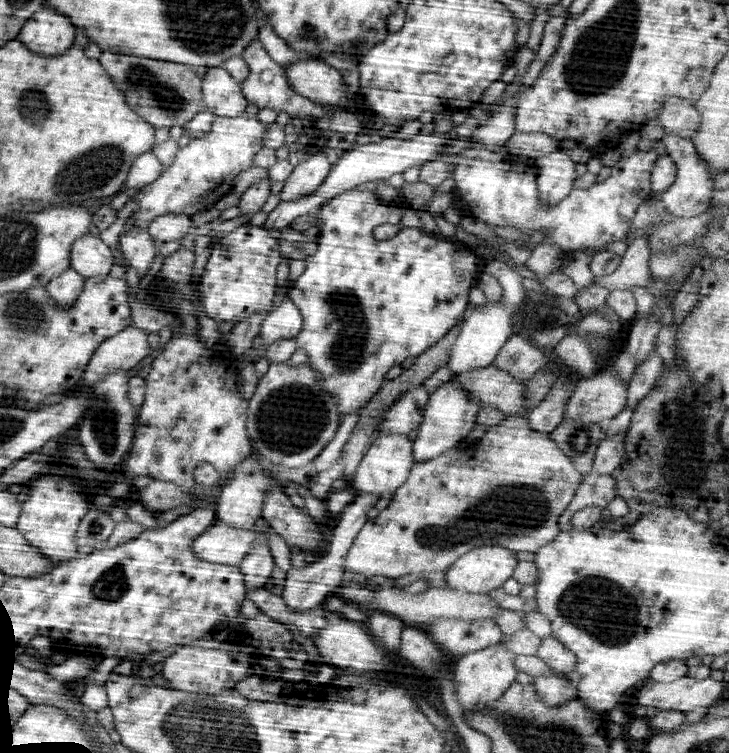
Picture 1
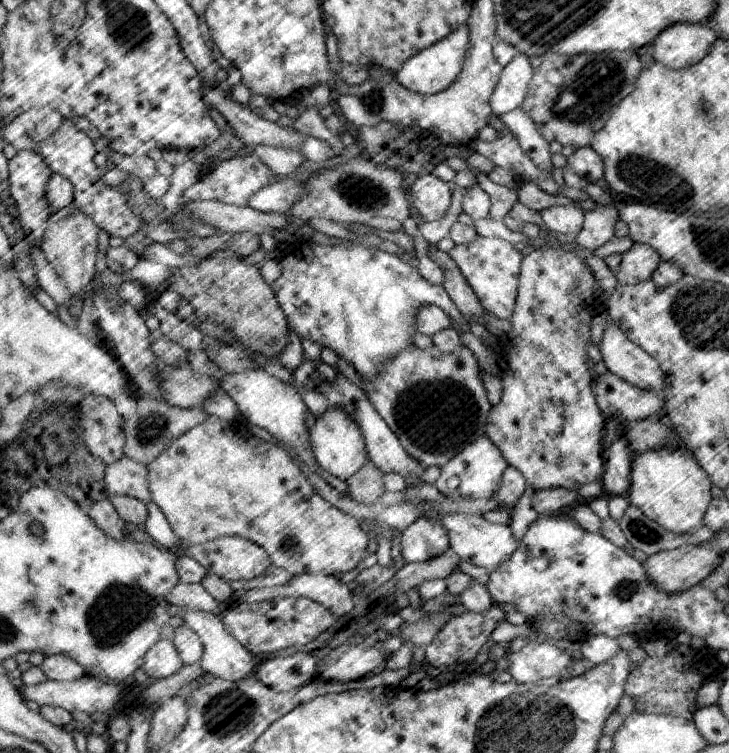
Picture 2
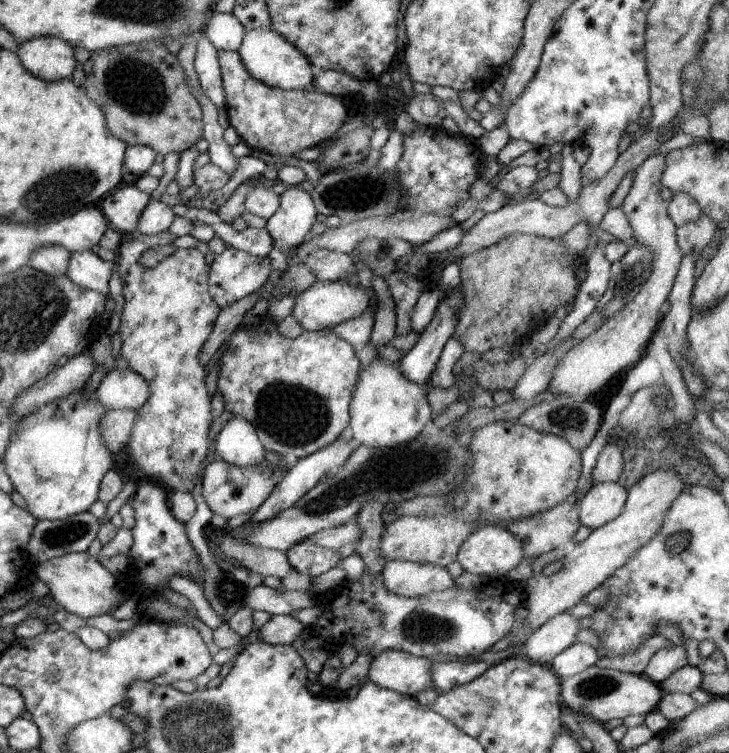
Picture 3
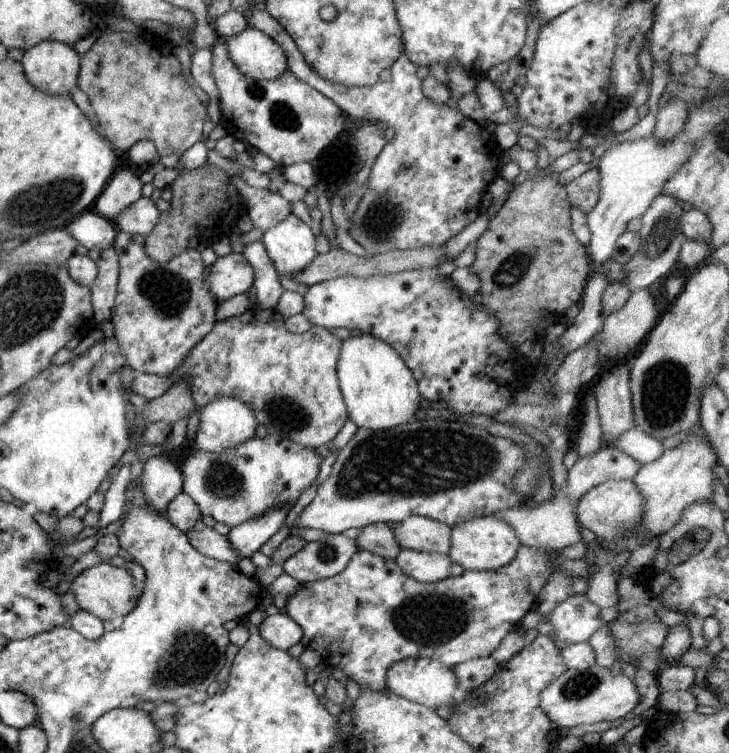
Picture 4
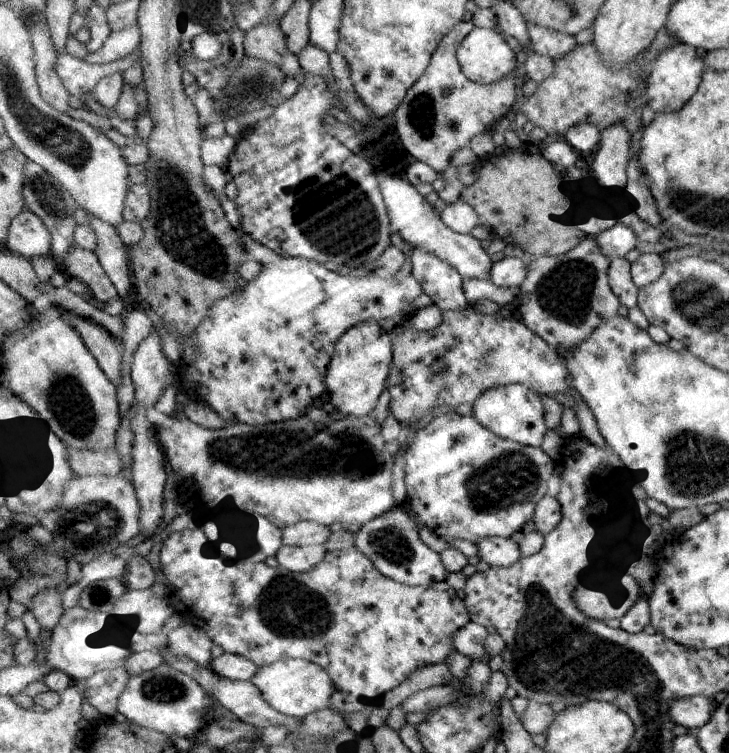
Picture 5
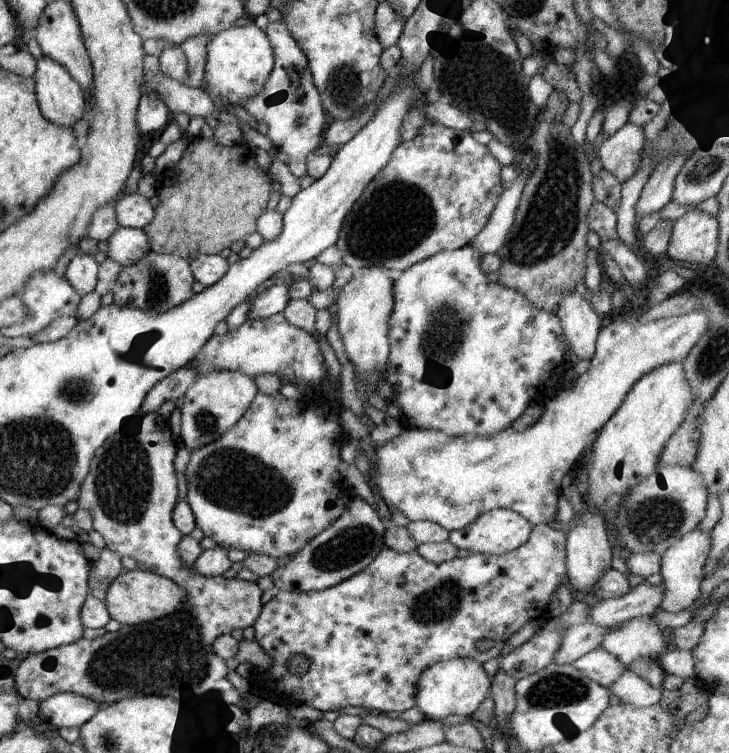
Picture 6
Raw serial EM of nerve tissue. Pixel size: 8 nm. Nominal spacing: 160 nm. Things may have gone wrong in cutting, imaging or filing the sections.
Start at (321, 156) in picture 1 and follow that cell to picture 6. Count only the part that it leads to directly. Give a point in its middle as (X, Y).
(272, 301)

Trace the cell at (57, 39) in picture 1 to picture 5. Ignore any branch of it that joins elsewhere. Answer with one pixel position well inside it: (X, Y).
(677, 72)

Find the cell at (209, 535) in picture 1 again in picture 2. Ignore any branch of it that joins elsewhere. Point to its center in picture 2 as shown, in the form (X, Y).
(474, 540)

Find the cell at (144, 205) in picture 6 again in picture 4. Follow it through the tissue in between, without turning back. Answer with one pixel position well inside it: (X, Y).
(140, 217)

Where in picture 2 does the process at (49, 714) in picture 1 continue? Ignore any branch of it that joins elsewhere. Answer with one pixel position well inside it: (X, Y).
(656, 742)

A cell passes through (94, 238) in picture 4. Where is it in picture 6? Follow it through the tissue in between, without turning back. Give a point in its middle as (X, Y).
(126, 246)

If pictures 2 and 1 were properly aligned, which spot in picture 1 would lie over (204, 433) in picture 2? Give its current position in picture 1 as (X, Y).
(524, 433)

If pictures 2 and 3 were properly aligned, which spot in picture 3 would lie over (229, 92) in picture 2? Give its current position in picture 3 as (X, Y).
(499, 92)

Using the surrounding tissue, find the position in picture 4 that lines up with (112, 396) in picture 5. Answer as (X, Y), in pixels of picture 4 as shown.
(616, 396)

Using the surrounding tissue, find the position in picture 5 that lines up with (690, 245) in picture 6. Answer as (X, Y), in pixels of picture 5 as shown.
(38, 245)

